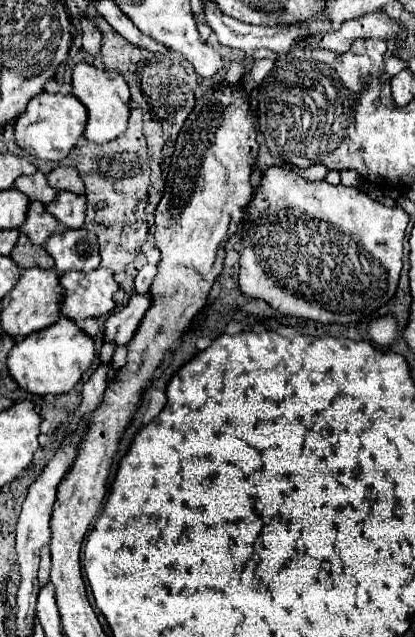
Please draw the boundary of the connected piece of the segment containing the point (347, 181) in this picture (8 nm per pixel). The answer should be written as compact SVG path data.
M343 170L340 175L341 183L345 186L358 187L362 181L361 176L355 170Z

